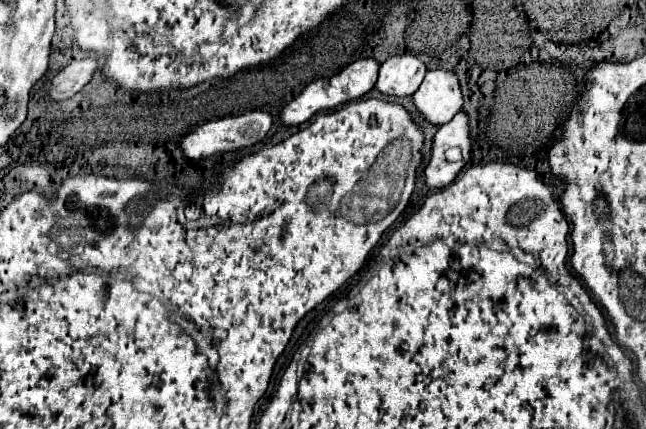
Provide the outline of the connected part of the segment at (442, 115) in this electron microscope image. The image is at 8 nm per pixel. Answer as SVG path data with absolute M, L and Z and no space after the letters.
M447 69L427 71L423 83L413 93L413 101L417 111L431 123L447 123L463 107L463 93L457 75Z

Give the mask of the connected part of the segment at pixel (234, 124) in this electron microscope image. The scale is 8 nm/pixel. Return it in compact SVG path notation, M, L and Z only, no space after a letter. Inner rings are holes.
M251 111L251 113L243 113L237 117L223 117L217 121L209 121L203 127L195 129L191 135L187 135L181 141L181 147L185 149L185 155L191 159L201 159L201 157L213 157L219 153L229 153L229 151L239 151L245 147L253 147L259 141L265 139L265 135L269 133L273 125L273 117L267 111Z

